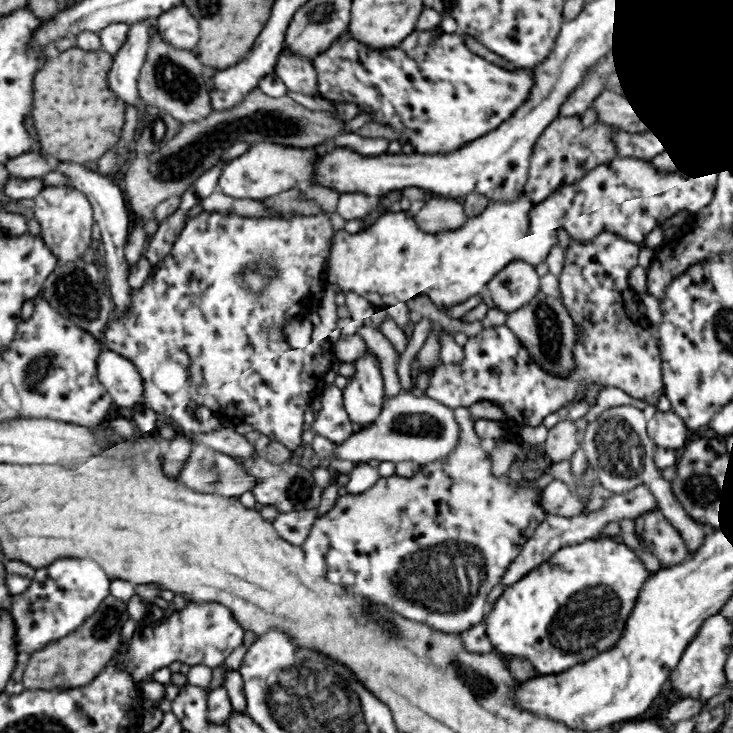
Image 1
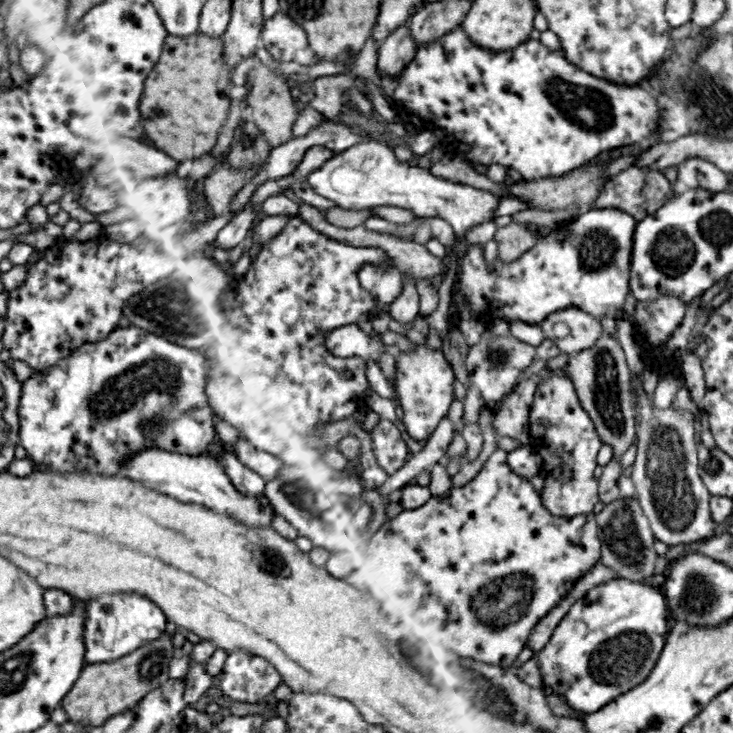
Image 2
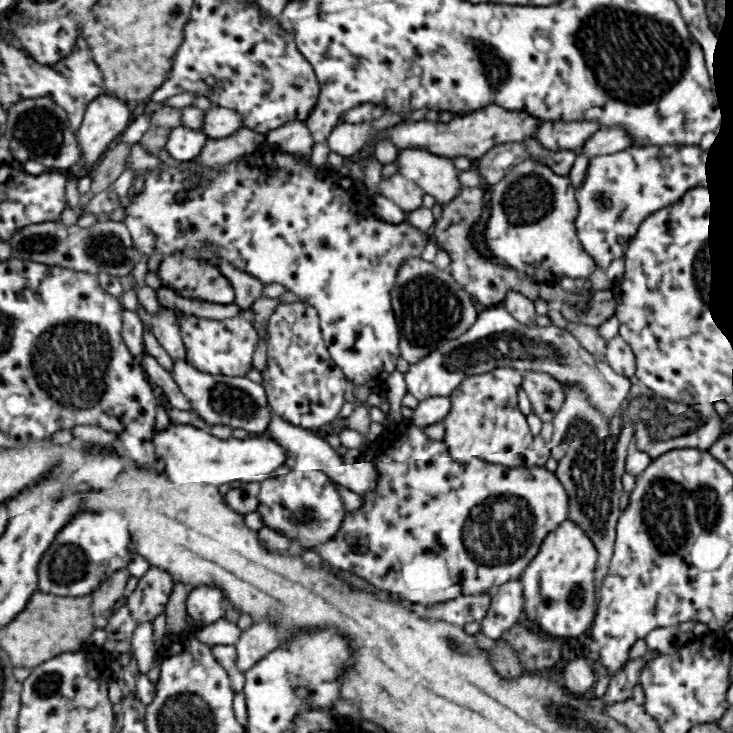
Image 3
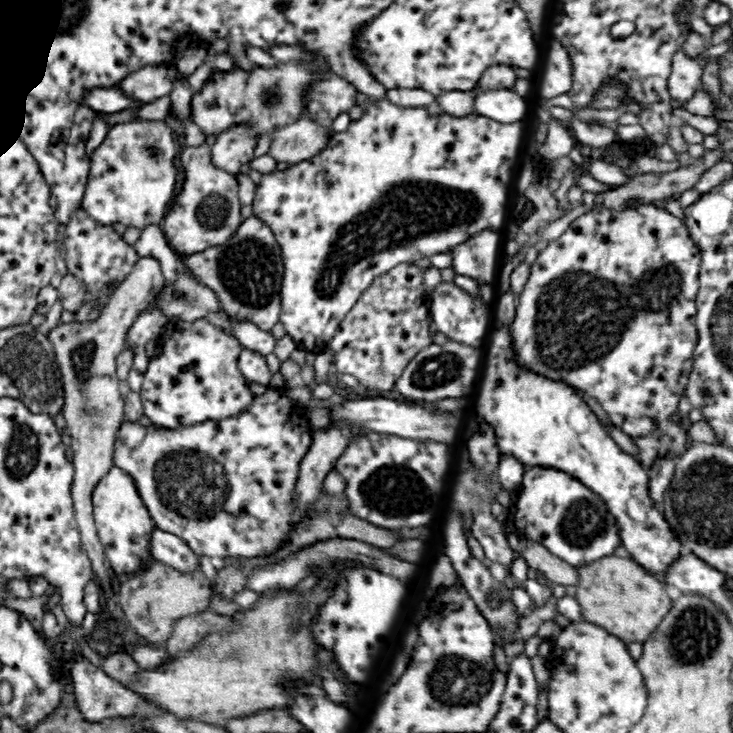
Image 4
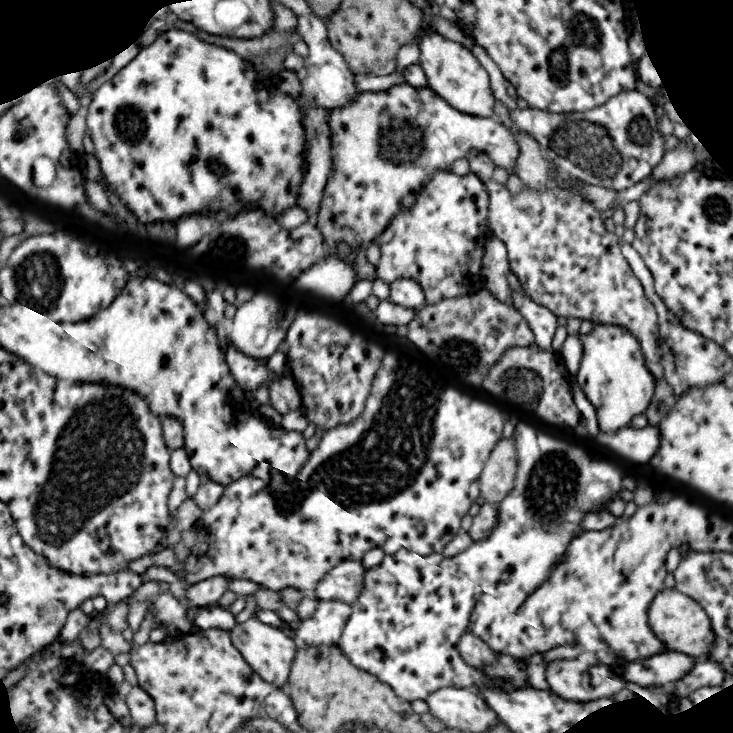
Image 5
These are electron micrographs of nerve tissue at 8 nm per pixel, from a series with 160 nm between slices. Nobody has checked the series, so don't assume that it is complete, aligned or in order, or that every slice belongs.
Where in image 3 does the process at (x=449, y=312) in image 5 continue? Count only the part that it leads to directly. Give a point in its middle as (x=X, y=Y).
(x=430, y=308)

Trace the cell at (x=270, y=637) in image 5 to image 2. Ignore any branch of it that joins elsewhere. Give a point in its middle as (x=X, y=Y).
(x=160, y=202)

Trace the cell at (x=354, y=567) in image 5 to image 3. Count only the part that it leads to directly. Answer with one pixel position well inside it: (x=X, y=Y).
(x=185, y=143)

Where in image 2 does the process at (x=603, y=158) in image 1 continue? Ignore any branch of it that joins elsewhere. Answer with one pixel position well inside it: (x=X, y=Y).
(x=639, y=192)

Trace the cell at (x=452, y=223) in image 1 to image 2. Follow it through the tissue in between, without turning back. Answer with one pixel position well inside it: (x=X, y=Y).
(x=515, y=240)

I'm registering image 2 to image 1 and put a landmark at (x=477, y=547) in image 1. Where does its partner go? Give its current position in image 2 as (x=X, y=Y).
(x=519, y=582)

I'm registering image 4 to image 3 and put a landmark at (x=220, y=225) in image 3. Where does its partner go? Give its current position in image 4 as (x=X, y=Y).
(x=465, y=190)

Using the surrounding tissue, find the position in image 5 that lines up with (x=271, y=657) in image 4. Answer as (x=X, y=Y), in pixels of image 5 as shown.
(x=261, y=27)

